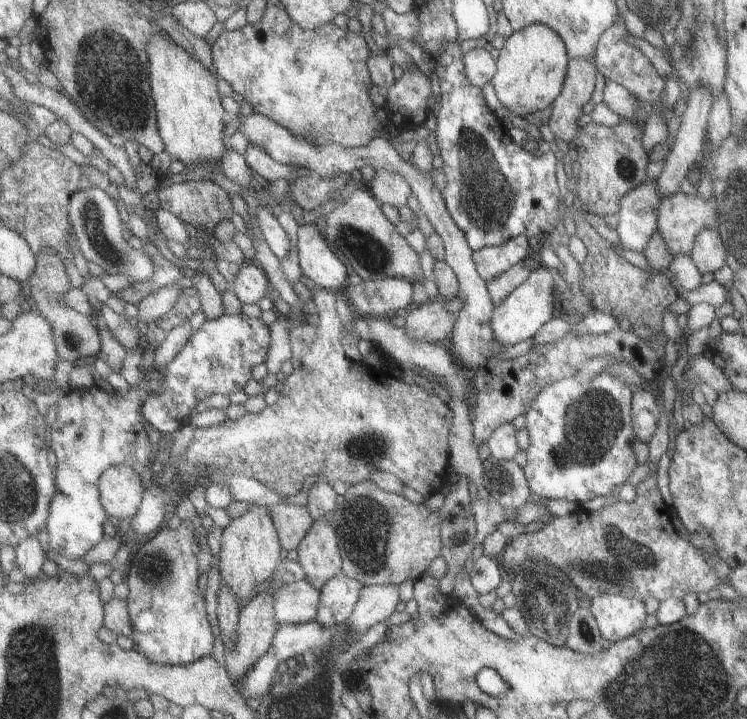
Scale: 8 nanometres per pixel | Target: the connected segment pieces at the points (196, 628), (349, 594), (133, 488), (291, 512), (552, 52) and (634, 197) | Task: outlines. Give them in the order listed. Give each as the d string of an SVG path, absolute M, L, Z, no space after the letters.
M186 519L178 528L171 530L168 527L159 531L150 540L147 540L133 553L127 567L127 582L131 590L129 602L130 616L138 624L134 630L134 649L142 652L150 662L166 665L188 665L197 662L204 656L211 656L216 646L216 636L208 618L206 608L206 594L200 588L200 558L202 544L198 542L194 522Z
M343 573L331 579L322 588L322 603L316 622L320 622L320 626L340 626L346 623L362 598L364 586L360 580Z
M114 466L100 480L100 496L106 512L121 521L138 514L145 500L146 485L138 470Z
M284 503L274 506L271 510L282 546L288 552L301 547L302 540L306 539L317 523L307 506Z
M530 24L506 38L496 60L496 74L490 80L498 101L512 114L523 116L554 103L566 80L568 54L562 38L546 24Z
M648 179L620 200L616 228L620 247L637 252L646 247L656 233L656 210L662 200L654 181Z

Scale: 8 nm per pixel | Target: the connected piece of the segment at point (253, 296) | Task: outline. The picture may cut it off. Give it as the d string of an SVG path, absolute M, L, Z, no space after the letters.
M255 261L241 266L232 288L240 301L248 305L265 300L274 290L268 272Z

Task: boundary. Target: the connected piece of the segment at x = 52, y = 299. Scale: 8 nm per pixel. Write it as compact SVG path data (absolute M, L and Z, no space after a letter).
M48 248L48 250L37 254L37 257L39 258L37 271L30 279L32 285L31 298L39 311L44 312L54 326L60 354L59 360L74 363L82 360L82 358L92 358L92 356L100 355L102 336L100 336L98 322L81 314L78 310L70 308L68 304L60 302L60 296L74 288L68 272L66 272L66 264L64 264L62 256L58 252L54 252L52 248Z

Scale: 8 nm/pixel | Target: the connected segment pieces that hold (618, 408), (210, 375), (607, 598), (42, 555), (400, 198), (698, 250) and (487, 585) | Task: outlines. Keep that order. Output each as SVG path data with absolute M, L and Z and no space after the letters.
M598 374L590 384L582 384L576 378L554 380L536 392L534 400L528 406L528 412L522 416L526 420L528 448L526 465L523 470L530 491L538 497L548 500L572 500L580 506L599 496L610 496L616 486L628 481L637 468L633 442L631 404L635 387L622 384L620 380L604 374Z
M246 314L208 319L190 338L188 346L164 370L164 384L158 392L148 394L144 420L164 433L174 433L191 425L192 411L199 402L221 394L245 390L253 380L252 369L267 364L272 349L272 328L262 318Z
M604 592L590 602L599 632L609 643L633 636L645 626L645 602L624 593Z
M30 536L30 538L22 540L15 547L15 550L18 567L26 576L27 582L33 581L36 576L40 576L40 572L44 571L49 552L44 550L44 546L37 536Z
M389 169L377 170L372 183L367 186L383 205L388 204L400 210L408 206L408 200L414 194L407 177Z
M702 228L702 232L698 232L690 258L704 274L712 274L726 265L726 248L716 229Z
M483 555L474 560L469 578L474 591L478 595L486 595L494 591L507 576L498 560Z

